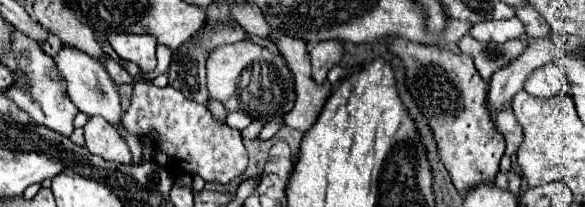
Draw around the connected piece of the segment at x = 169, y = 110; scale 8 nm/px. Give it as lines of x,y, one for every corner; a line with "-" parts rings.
150,80
136,82
132,104
124,114
122,124
130,134
136,136
158,130
160,138
156,140
156,160
172,162
180,170
198,172
206,182
228,184
246,170
248,154
242,144
240,132
214,122
214,118
202,104
186,98
172,86
156,88

